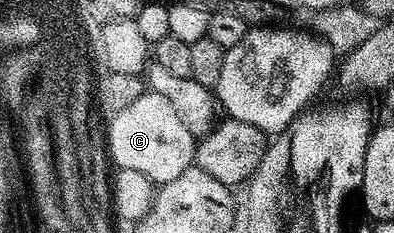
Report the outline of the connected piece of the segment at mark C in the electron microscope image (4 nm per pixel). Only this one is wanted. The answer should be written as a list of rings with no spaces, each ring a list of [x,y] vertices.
[[[145,92],[128,108],[113,115],[109,122],[108,154],[117,169],[132,168],[144,172],[151,182],[161,184],[176,180],[180,172],[195,165],[196,135],[184,128],[184,120],[180,120],[176,108],[172,108],[164,96]]]

